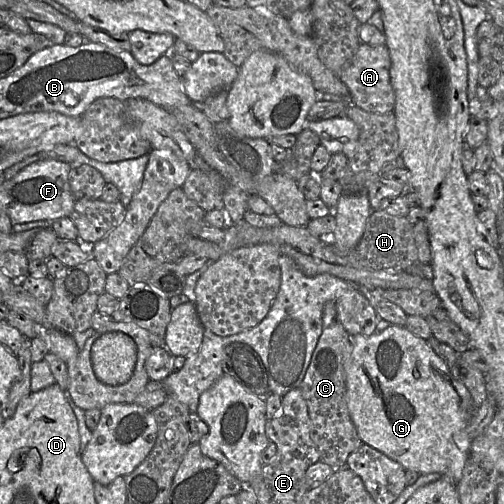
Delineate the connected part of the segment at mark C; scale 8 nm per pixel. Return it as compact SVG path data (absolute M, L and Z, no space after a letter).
M335 300L329 301L323 310L322 333L300 388L311 420L311 438L319 450L321 461L333 468L347 466L348 457L364 443L352 421L347 403L345 367L350 352L351 336L338 316Z

